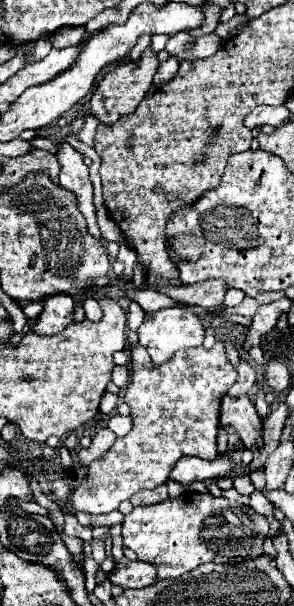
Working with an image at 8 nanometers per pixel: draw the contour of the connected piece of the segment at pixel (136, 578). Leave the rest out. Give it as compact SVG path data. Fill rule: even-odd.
M117 524L110 528L112 536L112 557L117 563L115 571L111 573L111 583L121 585L123 589L139 589L153 585L157 579L157 567L153 563L145 561L129 561L123 553L123 542L121 535L122 525Z

